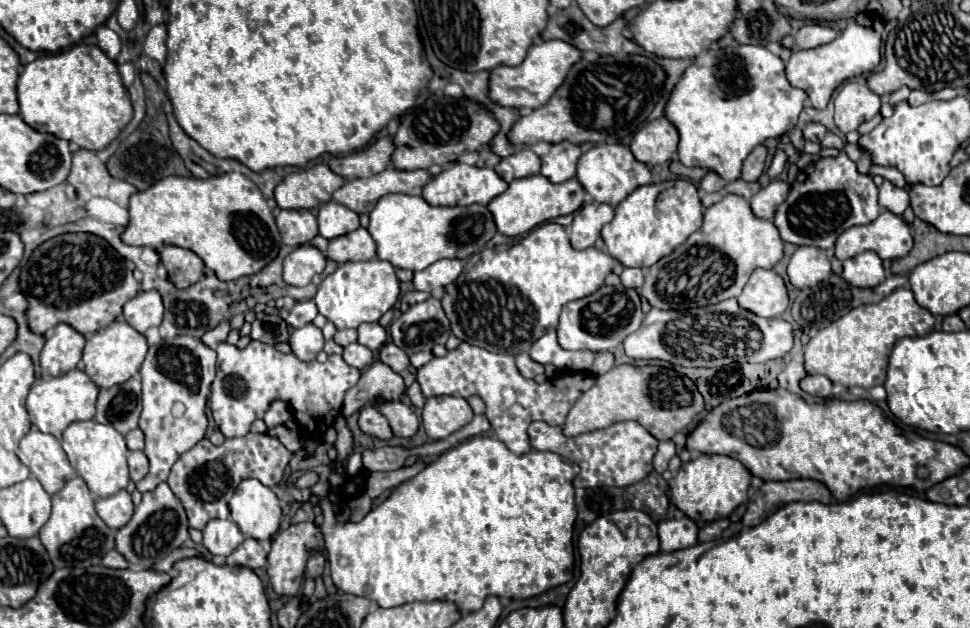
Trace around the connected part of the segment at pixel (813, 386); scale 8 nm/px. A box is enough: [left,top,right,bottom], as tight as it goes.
[800,375,832,397]

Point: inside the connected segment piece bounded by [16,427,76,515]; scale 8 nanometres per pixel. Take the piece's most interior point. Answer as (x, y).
(43, 455)

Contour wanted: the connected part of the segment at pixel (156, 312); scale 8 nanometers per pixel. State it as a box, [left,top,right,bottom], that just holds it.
[124,291,162,333]

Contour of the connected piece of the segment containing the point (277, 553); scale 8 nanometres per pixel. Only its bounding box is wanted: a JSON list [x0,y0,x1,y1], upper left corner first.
[266,523,324,595]

